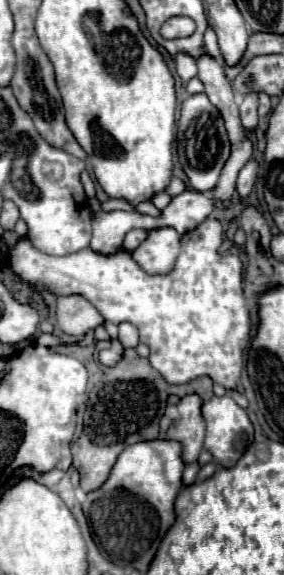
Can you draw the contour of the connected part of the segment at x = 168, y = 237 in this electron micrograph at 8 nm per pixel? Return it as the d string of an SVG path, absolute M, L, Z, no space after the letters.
M163 226L149 234L149 238L133 252L133 258L149 272L149 274L165 274L173 268L175 258L179 254L181 236L177 230Z

